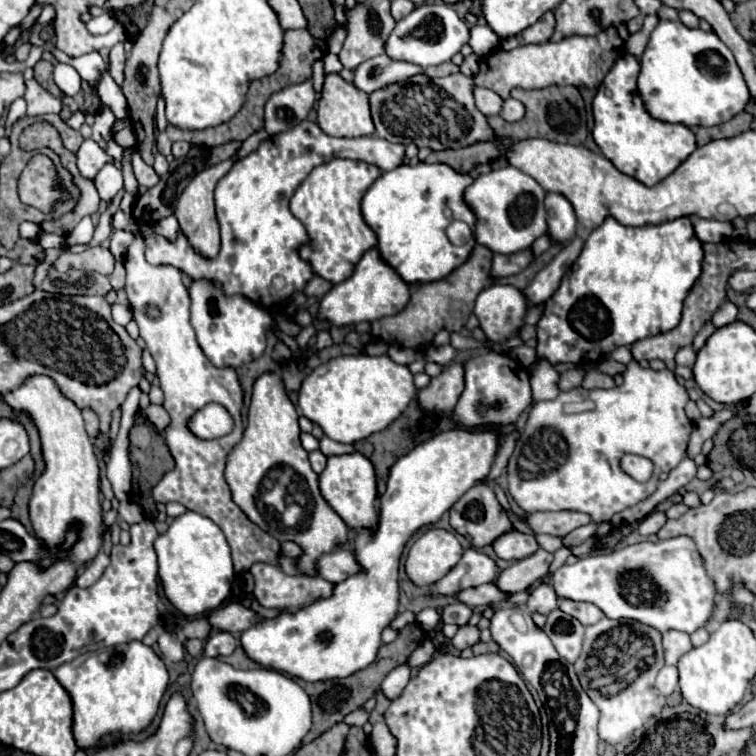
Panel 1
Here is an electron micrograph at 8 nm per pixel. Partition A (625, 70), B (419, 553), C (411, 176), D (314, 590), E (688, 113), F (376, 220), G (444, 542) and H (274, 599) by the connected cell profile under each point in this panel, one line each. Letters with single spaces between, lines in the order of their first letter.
A
B G
C F
D H
E

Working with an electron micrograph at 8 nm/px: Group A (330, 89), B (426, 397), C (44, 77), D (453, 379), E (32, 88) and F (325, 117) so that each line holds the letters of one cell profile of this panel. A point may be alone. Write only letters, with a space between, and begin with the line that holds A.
A F
B D
C
E

